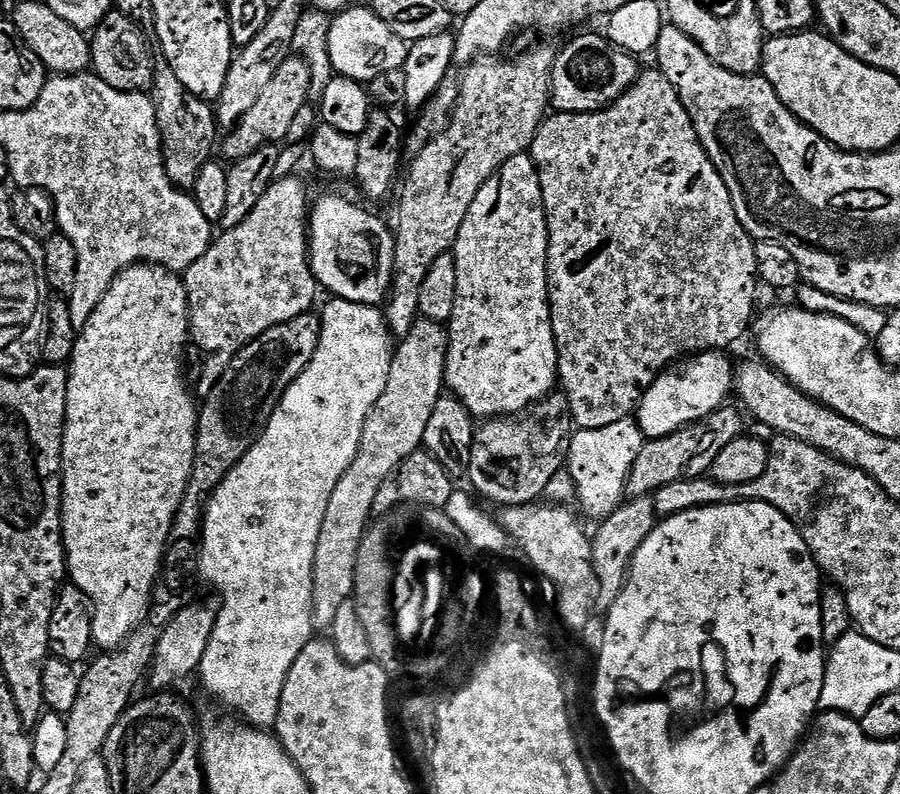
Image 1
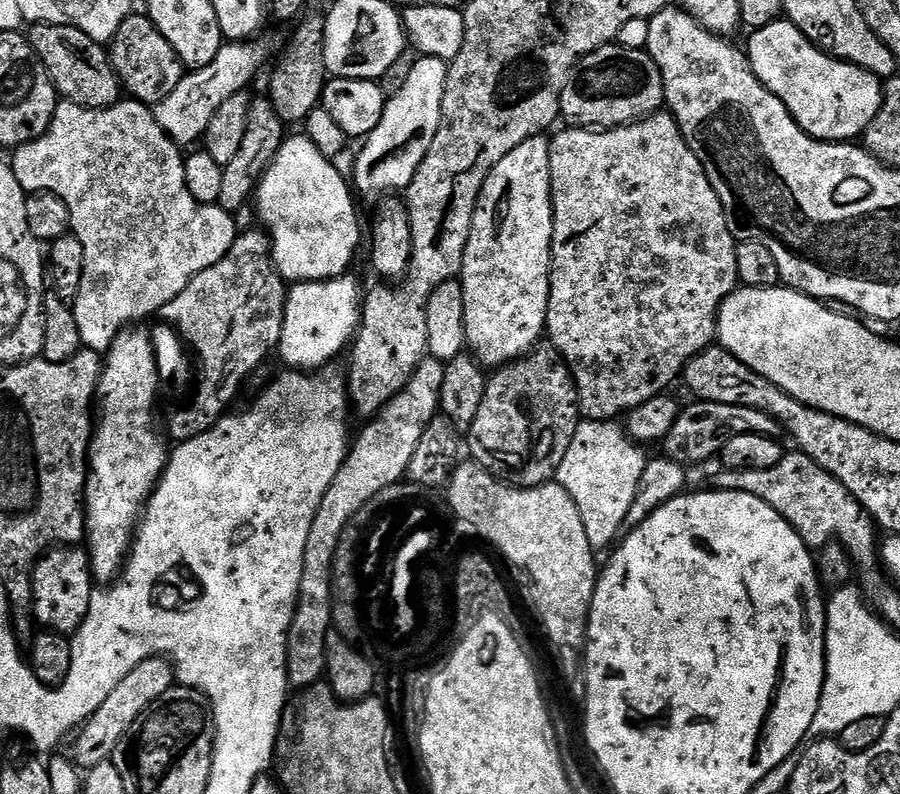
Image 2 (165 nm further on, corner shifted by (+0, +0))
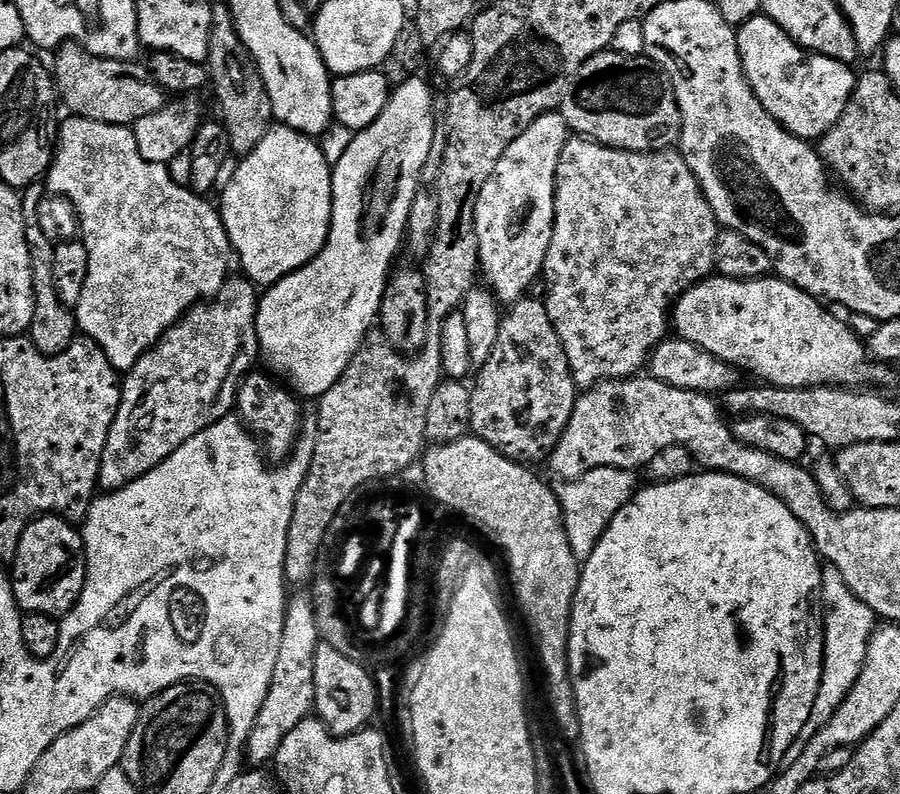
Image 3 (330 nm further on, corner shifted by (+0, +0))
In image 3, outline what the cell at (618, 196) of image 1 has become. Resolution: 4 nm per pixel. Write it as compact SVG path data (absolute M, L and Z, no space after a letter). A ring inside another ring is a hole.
M587 138L569 139L568 145L562 150L560 161L558 162L558 170L556 171L556 213L554 214L554 230L550 238L550 250L546 254L546 262L544 263L544 271L542 273L543 283L548 283L548 296L546 295L546 303L548 313L550 314L550 322L554 322L554 330L558 334L558 338L562 342L562 346L566 350L566 358L572 367L572 377L576 383L577 389L587 390L595 388L598 384L606 384L609 380L626 380L635 377L637 374L645 371L646 365L649 363L651 354L655 348L669 335L670 317L673 307L677 300L684 293L690 291L696 284L701 284L703 280L709 279L716 272L716 240L722 231L721 225L716 222L716 215L710 206L710 202L704 197L704 192L700 189L698 178L690 170L690 166L684 160L683 155L679 151L669 150L667 152L624 152L620 148L608 148L605 144L597 144L596 141Z

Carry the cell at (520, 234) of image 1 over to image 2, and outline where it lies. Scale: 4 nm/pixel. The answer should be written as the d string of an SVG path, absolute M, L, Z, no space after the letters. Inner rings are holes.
M547 135L526 138L493 166L484 179L484 185L480 187L480 195L476 197L476 209L472 214L458 279L464 303L464 342L467 351L485 370L502 368L528 355L541 343L546 332L548 282L552 270L551 149Z

